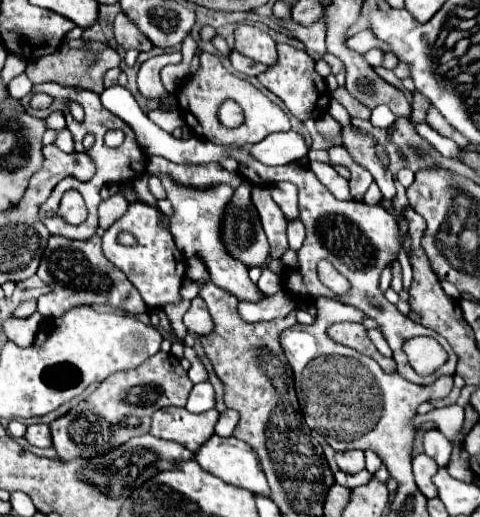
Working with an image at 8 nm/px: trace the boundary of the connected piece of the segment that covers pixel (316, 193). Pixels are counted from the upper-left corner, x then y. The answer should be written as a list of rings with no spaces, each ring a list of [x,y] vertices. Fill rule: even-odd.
[[[243,151],[233,153],[233,157],[239,161],[239,173],[247,181],[251,181],[255,185],[269,185],[269,183],[275,183],[275,181],[291,181],[299,189],[299,217],[301,217],[301,221],[305,225],[307,237],[303,241],[303,247],[297,251],[299,265],[295,269],[285,269],[283,271],[283,285],[285,285],[285,291],[289,295],[293,295],[299,303],[313,303],[317,297],[333,297],[335,293],[331,289],[323,287],[319,283],[319,277],[317,277],[317,263],[321,259],[327,259],[351,283],[351,293],[341,295],[341,297],[337,295],[337,299],[341,303],[345,303],[345,305],[353,305],[357,309],[361,309],[367,317],[371,317],[371,319],[375,319],[379,323],[381,333],[385,335],[385,339],[389,341],[389,347],[395,353],[393,359],[397,363],[397,373],[403,379],[409,379],[411,383],[417,383],[417,385],[431,385],[441,375],[453,375],[455,373],[457,357],[455,357],[455,351],[451,349],[451,345],[439,333],[413,323],[411,319],[401,317],[397,307],[389,303],[379,290],[381,271],[389,263],[397,261],[397,253],[399,253],[399,247],[401,247],[399,225],[397,225],[397,221],[395,221],[395,217],[391,213],[387,213],[379,205],[367,205],[363,201],[339,201],[339,199],[335,199],[333,193],[315,177],[315,173],[309,167],[291,167],[291,165],[267,167],[267,165],[257,163],[255,159],[249,159],[249,155],[245,155]],[[371,297],[376,299],[381,307],[375,307],[373,303],[369,303]],[[413,325],[418,326],[413,330]],[[417,335],[427,335],[427,337],[437,339],[441,347],[449,355],[447,363],[443,367],[439,367],[429,377],[419,377],[411,369],[411,365],[407,361],[407,355],[403,351],[403,343],[407,339],[411,339],[411,337],[417,337]]]

